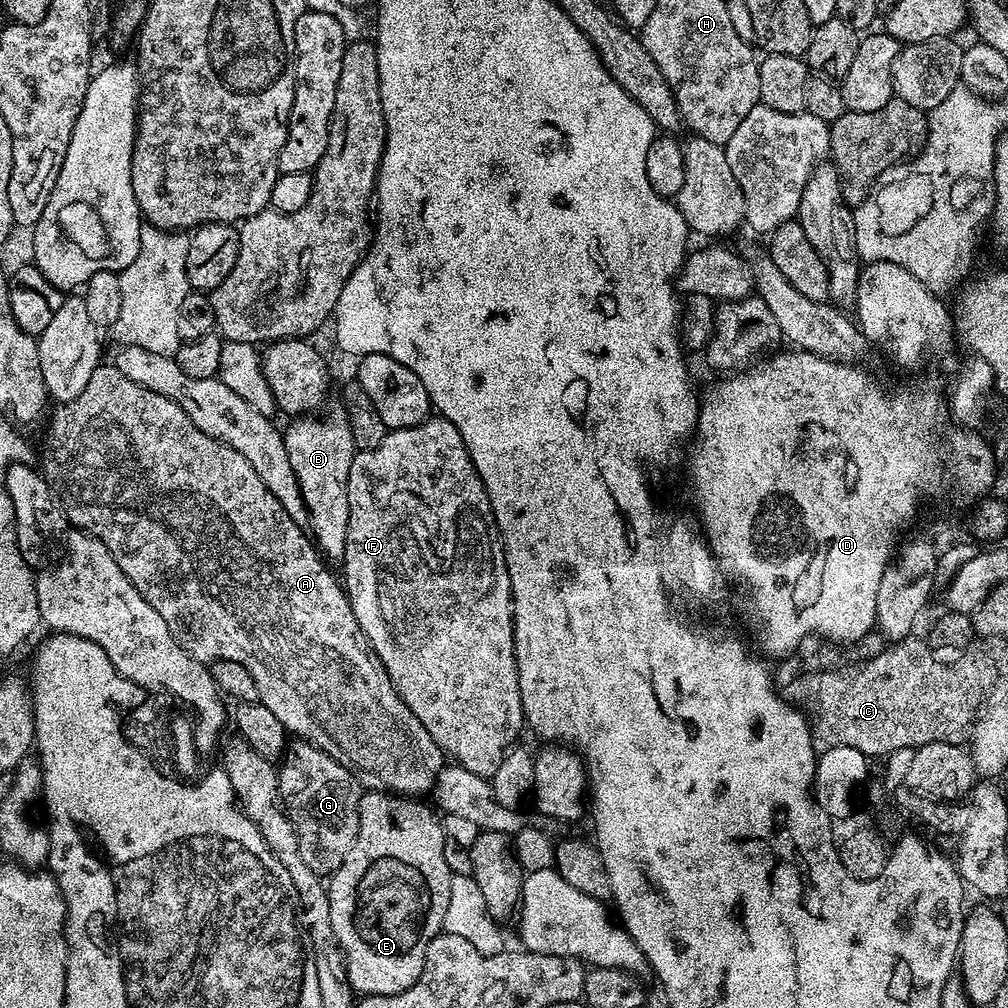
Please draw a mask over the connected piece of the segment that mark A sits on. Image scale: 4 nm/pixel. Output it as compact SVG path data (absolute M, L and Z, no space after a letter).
M112 362L101 363L91 374L82 392L73 401L61 403L56 409L52 425L48 428L48 461L42 467L48 489L56 497L72 527L81 528L83 532L98 538L98 542L102 542L102 546L114 554L114 562L118 562L122 574L126 574L134 590L138 590L138 594L142 594L142 598L146 598L146 602L158 610L162 622L170 626L170 634L174 634L185 652L206 665L211 665L213 660L242 662L242 666L250 670L250 678L254 678L254 686L258 686L259 701L266 706L266 710L271 710L289 733L307 740L315 748L321 748L330 754L330 758L349 768L365 789L399 794L405 798L420 798L423 792L431 793L436 776L446 764L444 753L434 738L430 738L426 726L422 726L406 702L402 702L386 670L380 665L380 659L368 647L368 640L358 626L358 618L354 618L352 604L341 581L332 577L325 557L318 551L309 533L296 524L290 514L286 514L282 502L278 502L262 478L254 474L254 466L250 466L250 462L246 462L238 450L210 438L210 434L202 434L202 430L190 422L186 410L182 410L180 404L170 402L170 398L162 394L154 394L154 390L146 390L146 386L138 386L138 382L130 382L130 378L118 371Z

